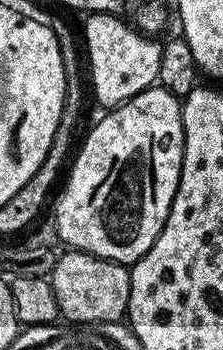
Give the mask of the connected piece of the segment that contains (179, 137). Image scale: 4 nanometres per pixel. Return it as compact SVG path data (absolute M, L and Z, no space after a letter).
M151 86L143 90L140 94L136 94L132 99L126 100L123 104L111 107L110 112L90 133L86 136L86 141L82 144L82 149L73 157L72 163L68 168L68 175L65 177L64 183L61 185L62 197L58 200L58 205L54 208L54 220L58 223L58 236L71 249L79 252L89 252L91 256L98 256L101 260L114 260L117 264L125 264L132 266L142 255L152 246L152 242L156 242L156 238L160 234L160 230L164 226L164 222L170 213L172 202L176 198L176 190L180 182L180 174L182 173L182 155L184 154L184 126L182 125L182 105L179 97L161 86Z

